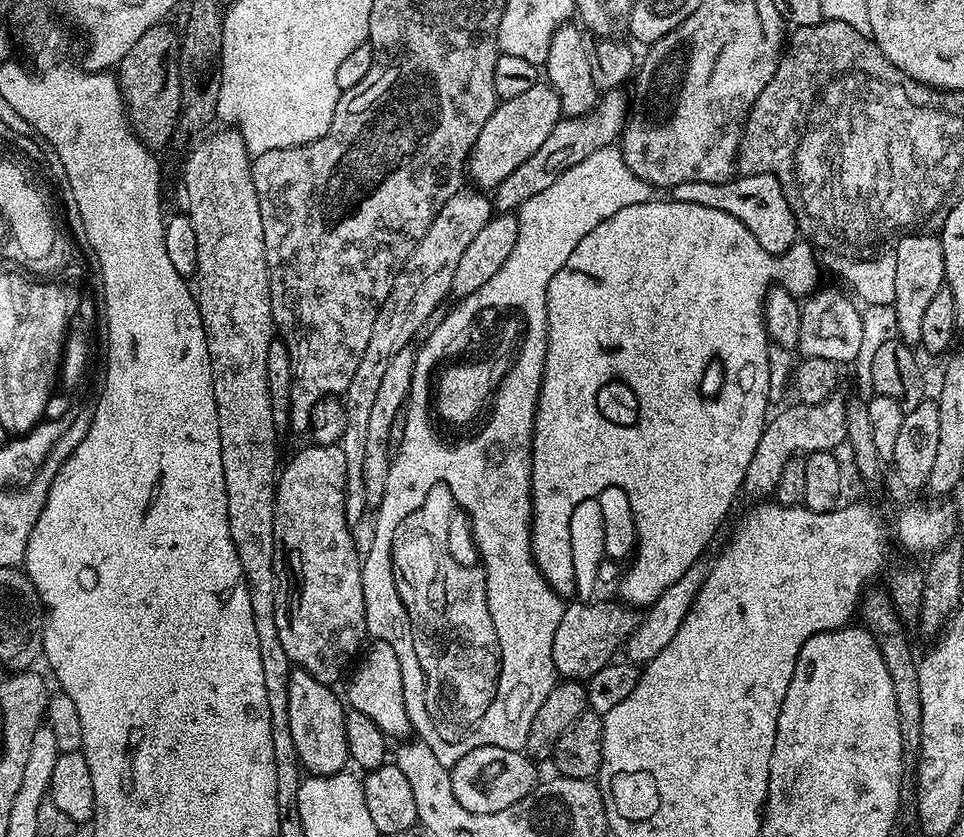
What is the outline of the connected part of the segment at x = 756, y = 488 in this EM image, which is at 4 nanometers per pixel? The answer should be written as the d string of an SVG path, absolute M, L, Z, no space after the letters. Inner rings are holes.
M834 395L824 403L793 404L794 406L775 414L765 423L758 448L747 467L743 491L747 496L766 498L773 495L785 469L786 462L811 452L835 451L838 445L845 443L847 436L845 410L847 403L841 395ZM768 495L768 496L766 496Z

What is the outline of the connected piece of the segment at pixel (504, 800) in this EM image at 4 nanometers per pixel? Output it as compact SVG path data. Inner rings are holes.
M476 747L451 767L451 790L464 810L474 814L494 814L527 796L540 782L537 763L523 751L501 747Z

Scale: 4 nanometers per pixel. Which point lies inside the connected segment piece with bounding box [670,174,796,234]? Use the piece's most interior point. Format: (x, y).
(755, 197)

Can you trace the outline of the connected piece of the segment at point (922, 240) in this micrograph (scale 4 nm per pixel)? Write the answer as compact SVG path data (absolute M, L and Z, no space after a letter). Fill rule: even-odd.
M904 234L895 241L894 302L897 312L899 339L911 346L919 345L922 338L922 317L928 304L944 283L944 251L939 235Z

